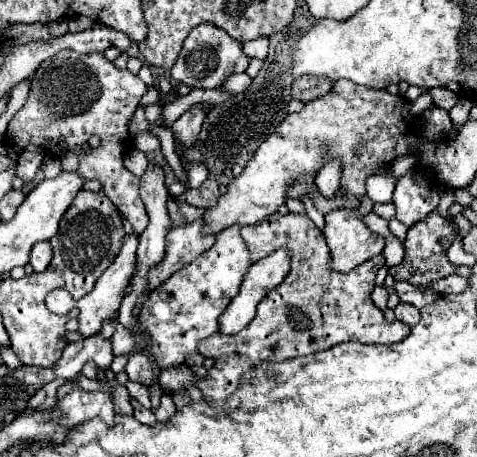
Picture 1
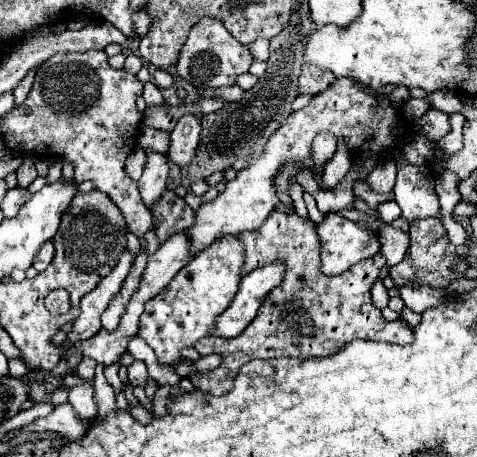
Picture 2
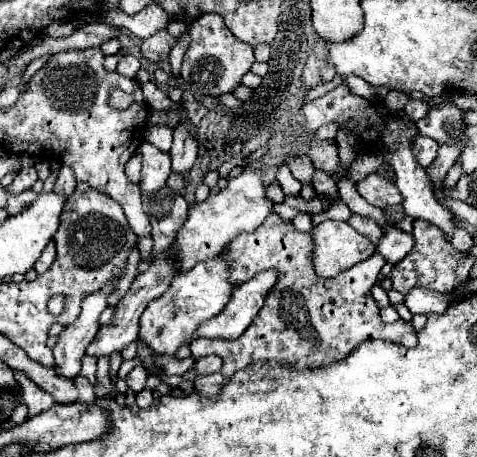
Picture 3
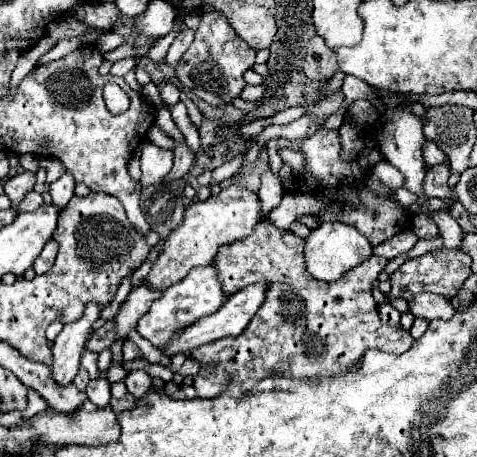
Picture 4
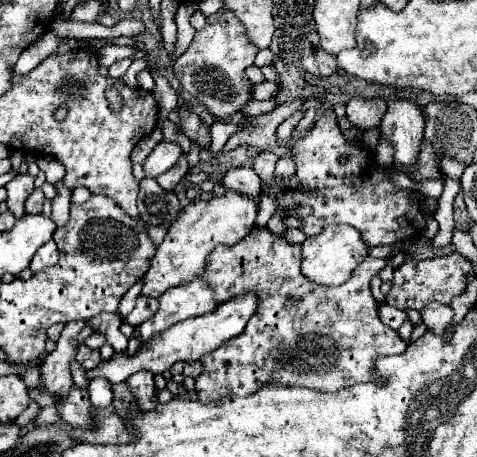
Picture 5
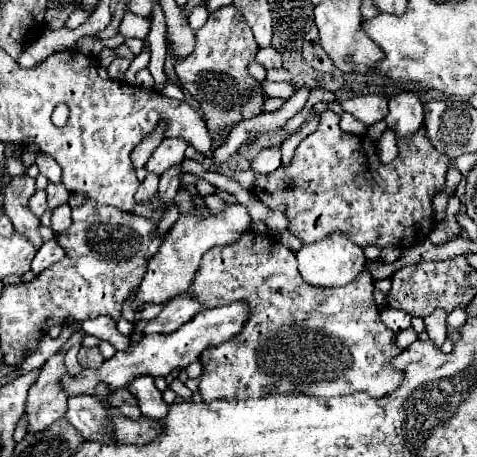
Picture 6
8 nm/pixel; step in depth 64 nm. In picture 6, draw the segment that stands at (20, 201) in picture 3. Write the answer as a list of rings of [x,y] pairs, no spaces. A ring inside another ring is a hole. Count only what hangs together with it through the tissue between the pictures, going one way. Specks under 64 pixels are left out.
[[[38,190],[32,198],[30,198],[30,210],[40,218],[44,212],[46,212],[46,192],[44,190]]]

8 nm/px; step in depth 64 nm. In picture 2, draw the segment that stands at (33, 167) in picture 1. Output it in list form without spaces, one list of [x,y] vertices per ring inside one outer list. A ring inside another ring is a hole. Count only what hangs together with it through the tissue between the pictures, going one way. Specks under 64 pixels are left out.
[[[24,158],[22,166],[16,170],[18,176],[18,188],[28,188],[34,180],[36,180],[36,168],[34,168],[34,160],[32,158]]]

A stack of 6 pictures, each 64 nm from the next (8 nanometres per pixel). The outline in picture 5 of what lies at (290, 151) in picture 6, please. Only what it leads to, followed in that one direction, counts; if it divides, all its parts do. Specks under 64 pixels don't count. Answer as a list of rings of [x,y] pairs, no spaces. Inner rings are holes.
[[[282,156],[276,164],[276,176],[292,176],[294,174],[294,160],[290,156]]]

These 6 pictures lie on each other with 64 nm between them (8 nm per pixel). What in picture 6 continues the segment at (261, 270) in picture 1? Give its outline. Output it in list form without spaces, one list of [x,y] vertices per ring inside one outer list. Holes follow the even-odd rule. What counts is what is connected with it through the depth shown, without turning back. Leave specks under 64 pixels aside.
[[[246,302],[204,310],[196,318],[192,318],[188,324],[184,324],[178,332],[172,332],[166,336],[164,334],[144,336],[140,342],[130,344],[126,352],[116,352],[116,356],[106,360],[98,370],[82,370],[78,376],[70,376],[66,372],[60,378],[60,384],[64,384],[64,392],[68,392],[68,396],[74,396],[74,394],[96,394],[98,382],[104,382],[108,386],[108,390],[114,392],[114,390],[126,388],[136,376],[152,376],[152,378],[162,376],[162,378],[166,378],[174,368],[186,368],[194,360],[198,360],[198,356],[202,354],[204,348],[222,344],[228,338],[236,336],[240,332],[240,328],[244,326],[246,318],[248,318],[248,304]]]

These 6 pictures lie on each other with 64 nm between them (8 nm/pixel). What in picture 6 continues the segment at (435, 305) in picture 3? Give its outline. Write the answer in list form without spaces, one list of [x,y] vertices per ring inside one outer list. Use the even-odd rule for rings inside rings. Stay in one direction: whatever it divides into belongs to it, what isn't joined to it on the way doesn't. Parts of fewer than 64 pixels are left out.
[[[436,310],[432,312],[428,318],[424,318],[426,322],[426,332],[430,336],[430,340],[440,348],[446,340],[446,318],[448,314],[444,310]]]

